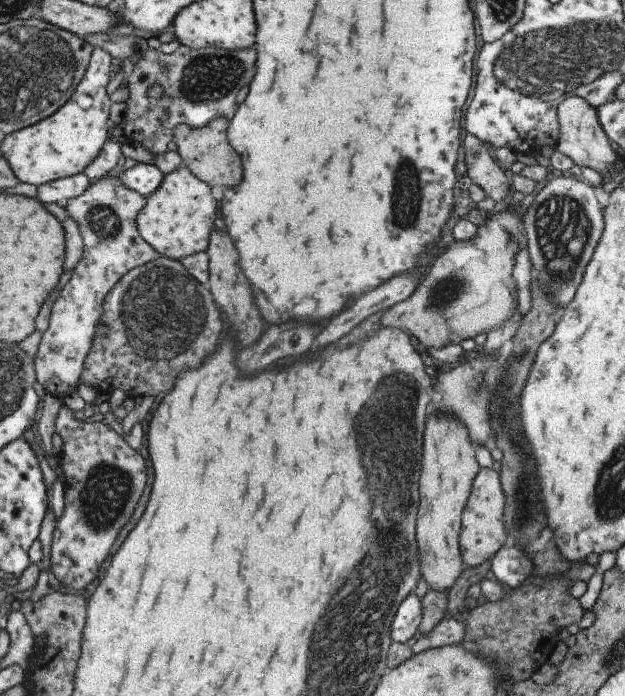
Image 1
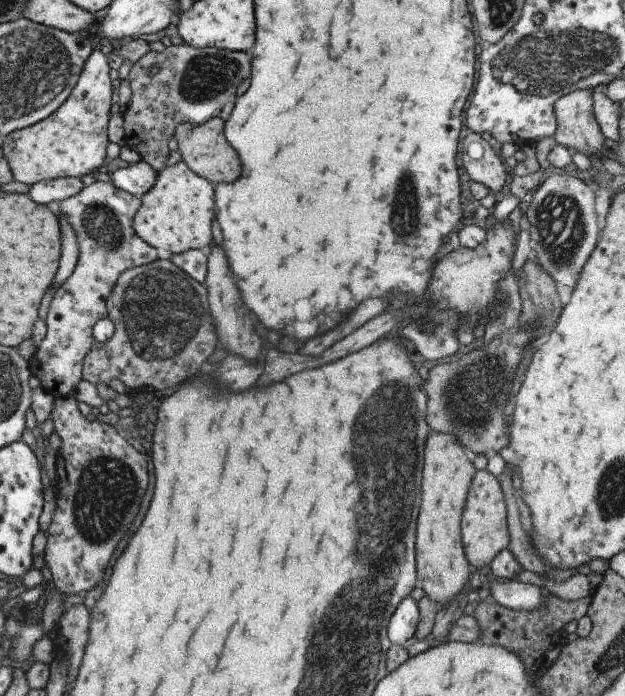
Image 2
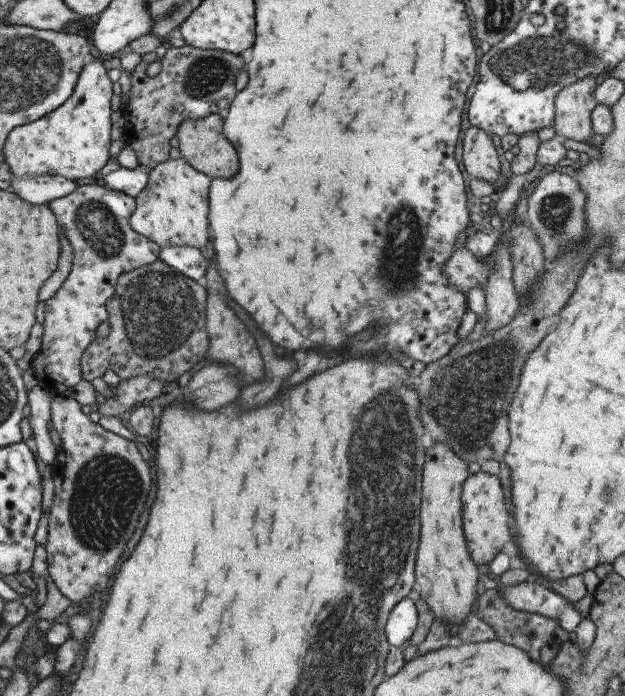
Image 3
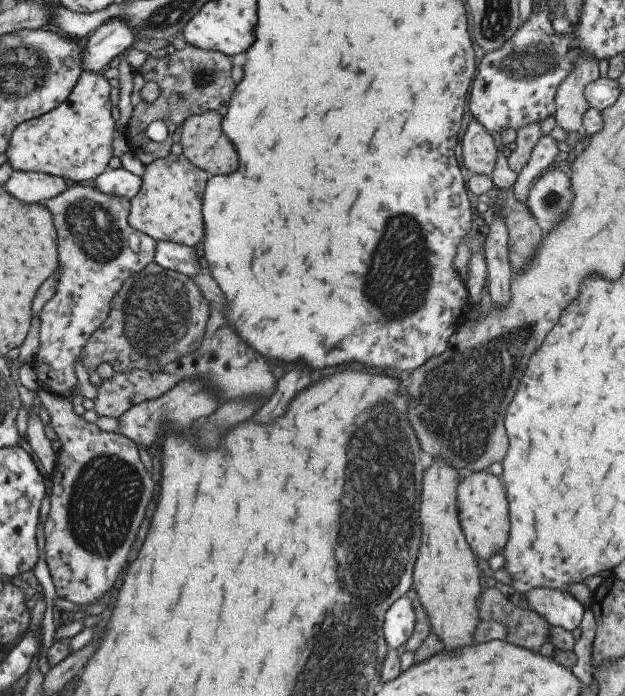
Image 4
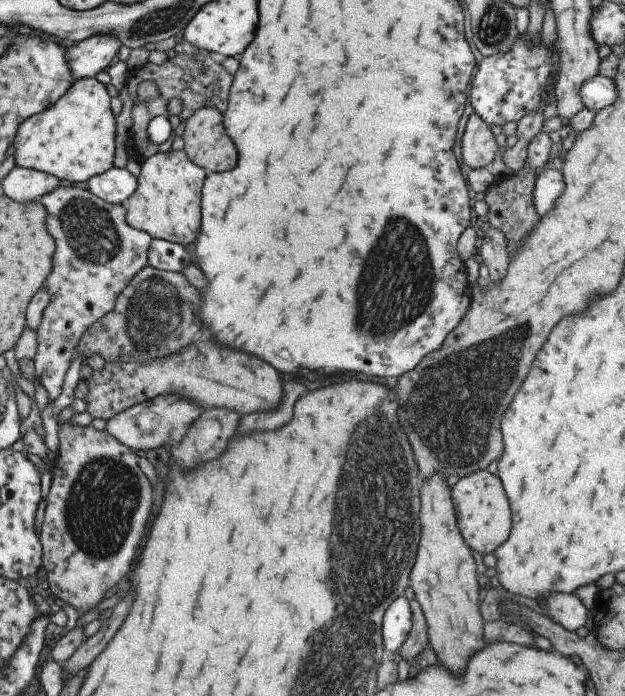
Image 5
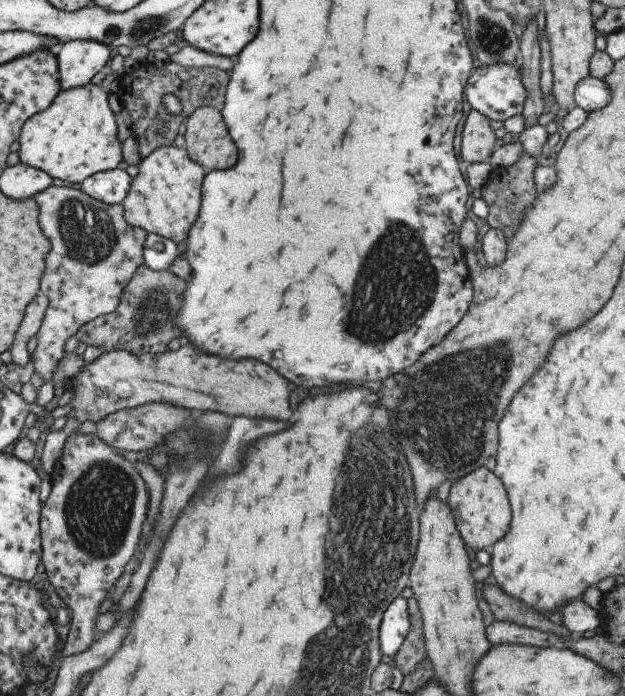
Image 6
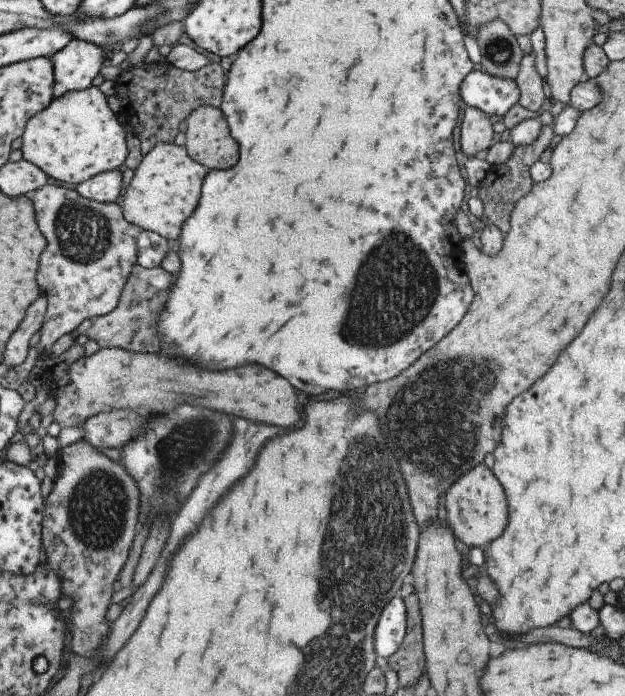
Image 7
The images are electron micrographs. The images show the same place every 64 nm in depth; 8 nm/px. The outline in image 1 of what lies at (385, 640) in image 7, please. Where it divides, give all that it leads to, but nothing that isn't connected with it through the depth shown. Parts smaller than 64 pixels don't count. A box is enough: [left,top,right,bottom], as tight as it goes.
[390,593,422,644]

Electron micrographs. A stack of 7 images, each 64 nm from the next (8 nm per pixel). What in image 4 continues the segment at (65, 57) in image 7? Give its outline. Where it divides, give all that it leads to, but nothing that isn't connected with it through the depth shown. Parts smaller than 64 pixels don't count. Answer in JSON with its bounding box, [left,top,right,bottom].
[82,17,135,72]

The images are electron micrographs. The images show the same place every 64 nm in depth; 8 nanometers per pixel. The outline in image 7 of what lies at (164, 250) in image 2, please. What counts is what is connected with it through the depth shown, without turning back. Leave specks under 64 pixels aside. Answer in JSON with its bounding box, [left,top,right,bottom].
[121,143,205,240]

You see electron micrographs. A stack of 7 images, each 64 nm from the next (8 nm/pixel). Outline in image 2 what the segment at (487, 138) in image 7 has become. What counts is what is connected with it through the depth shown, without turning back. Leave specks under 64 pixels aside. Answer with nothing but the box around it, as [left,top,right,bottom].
[461,131,505,194]

